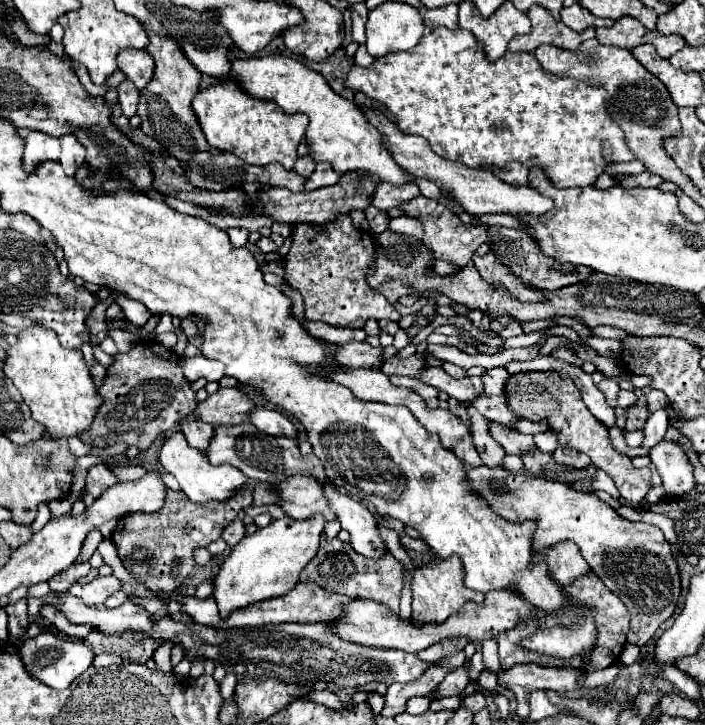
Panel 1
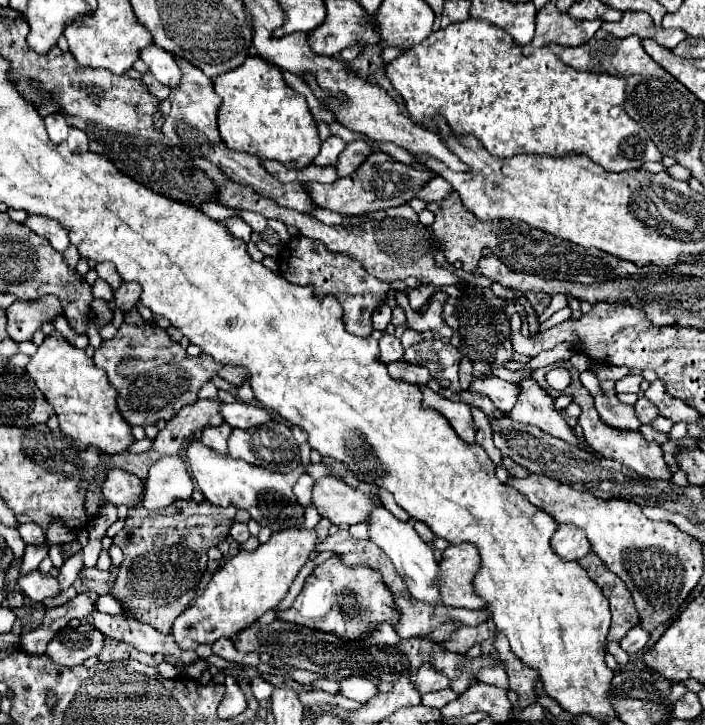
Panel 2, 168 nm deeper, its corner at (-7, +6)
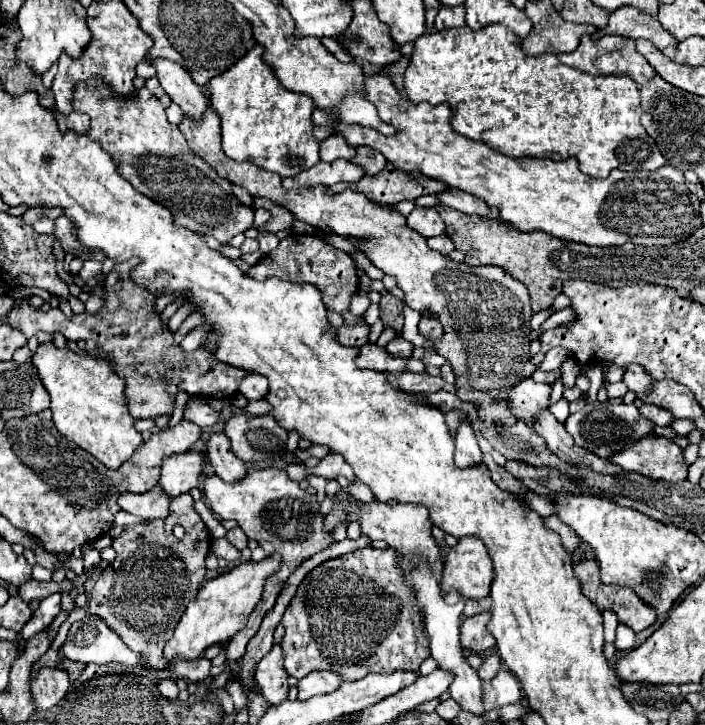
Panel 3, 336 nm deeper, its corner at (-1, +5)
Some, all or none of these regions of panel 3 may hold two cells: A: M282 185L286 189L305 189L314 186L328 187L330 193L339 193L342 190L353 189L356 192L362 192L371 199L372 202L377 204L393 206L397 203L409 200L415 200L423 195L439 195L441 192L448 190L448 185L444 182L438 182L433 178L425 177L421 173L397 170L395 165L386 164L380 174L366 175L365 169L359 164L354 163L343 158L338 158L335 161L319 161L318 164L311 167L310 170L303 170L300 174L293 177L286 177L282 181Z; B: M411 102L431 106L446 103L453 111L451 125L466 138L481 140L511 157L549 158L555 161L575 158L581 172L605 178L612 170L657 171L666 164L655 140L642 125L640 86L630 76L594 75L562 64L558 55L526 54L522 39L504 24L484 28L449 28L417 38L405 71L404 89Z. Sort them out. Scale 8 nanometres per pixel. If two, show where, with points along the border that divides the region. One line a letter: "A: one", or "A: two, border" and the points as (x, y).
A: two, border (365, 176), (357, 181), (337, 182), (328, 187)
B: one

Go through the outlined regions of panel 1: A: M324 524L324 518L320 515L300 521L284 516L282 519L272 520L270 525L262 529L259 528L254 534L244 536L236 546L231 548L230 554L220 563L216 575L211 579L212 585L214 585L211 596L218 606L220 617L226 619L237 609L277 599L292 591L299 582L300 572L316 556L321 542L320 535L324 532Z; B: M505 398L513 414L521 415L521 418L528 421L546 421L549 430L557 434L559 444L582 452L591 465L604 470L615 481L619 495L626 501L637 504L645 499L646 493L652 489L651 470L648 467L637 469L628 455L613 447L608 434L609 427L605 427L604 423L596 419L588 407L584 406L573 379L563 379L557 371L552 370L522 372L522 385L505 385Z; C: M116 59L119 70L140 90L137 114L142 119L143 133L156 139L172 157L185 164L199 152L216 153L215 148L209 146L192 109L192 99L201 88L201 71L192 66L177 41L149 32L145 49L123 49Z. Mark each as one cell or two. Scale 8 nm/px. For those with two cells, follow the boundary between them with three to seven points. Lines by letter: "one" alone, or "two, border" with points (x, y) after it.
A: one
B: one
C: two, border (145, 48), (152, 58), (154, 69), (151, 79), (140, 90)

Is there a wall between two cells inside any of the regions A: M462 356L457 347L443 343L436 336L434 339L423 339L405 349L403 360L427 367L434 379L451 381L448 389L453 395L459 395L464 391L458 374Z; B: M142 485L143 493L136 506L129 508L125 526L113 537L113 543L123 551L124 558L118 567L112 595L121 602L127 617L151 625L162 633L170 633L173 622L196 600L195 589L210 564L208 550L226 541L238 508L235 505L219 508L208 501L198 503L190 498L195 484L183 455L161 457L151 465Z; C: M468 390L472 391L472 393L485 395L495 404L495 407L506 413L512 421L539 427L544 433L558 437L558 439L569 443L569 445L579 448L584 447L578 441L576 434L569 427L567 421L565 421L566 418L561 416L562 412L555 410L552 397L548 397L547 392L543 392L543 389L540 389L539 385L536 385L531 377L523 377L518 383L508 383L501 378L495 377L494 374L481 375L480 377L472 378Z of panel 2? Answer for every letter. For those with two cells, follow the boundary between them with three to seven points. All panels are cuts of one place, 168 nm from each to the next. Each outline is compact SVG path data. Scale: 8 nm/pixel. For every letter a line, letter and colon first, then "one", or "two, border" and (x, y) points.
A: one
B: two, border (190, 498), (179, 498), (156, 511), (135, 507)
C: two, border (514, 383), (516, 390), (515, 404), (505, 412)

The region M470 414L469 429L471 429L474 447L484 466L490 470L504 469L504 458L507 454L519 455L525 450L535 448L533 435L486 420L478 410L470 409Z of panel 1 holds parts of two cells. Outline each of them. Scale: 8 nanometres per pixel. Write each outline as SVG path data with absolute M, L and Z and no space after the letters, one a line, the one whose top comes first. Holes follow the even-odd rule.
M470 409L470 414L471 426L469 426L469 429L471 429L474 447L480 455L480 459L484 462L484 466L490 468L490 470L495 470L495 468L504 469L504 458L507 454L490 435L486 417L483 417L475 409Z
M487 420L488 430L492 438L504 449L506 454L522 454L525 450L535 448L533 435L520 431L498 422Z

